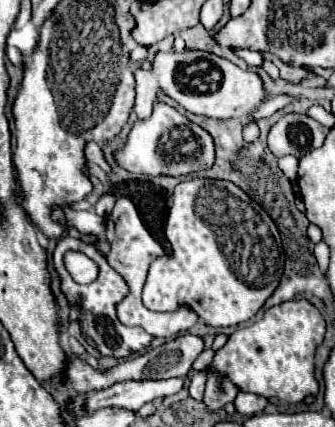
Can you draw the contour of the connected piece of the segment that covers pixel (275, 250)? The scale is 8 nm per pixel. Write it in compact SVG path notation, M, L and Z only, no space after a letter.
M191 177L181 181L171 195L165 237L173 247L173 255L159 257L151 263L143 289L143 303L151 311L175 311L179 305L187 305L201 317L201 321L213 327L239 325L255 317L267 297L277 289L283 275L285 253L273 219L231 181L209 177Z

